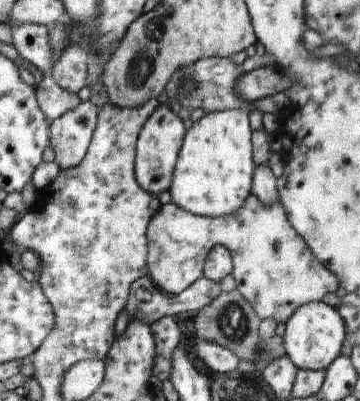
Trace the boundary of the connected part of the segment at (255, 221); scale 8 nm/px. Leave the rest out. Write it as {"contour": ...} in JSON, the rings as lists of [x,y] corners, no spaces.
{"contour":[[[250,195],[240,213],[228,216],[197,216],[187,212],[174,202],[161,204],[150,218],[146,230],[148,274],[159,288],[169,295],[180,295],[204,275],[210,251],[217,245],[226,246],[233,258],[232,275],[238,290],[253,307],[258,317],[285,322],[301,305],[320,302],[326,293],[335,293],[341,286],[340,278],[331,271],[309,248],[303,237],[293,228],[285,208],[278,199],[271,204],[261,201],[257,195]]]}

